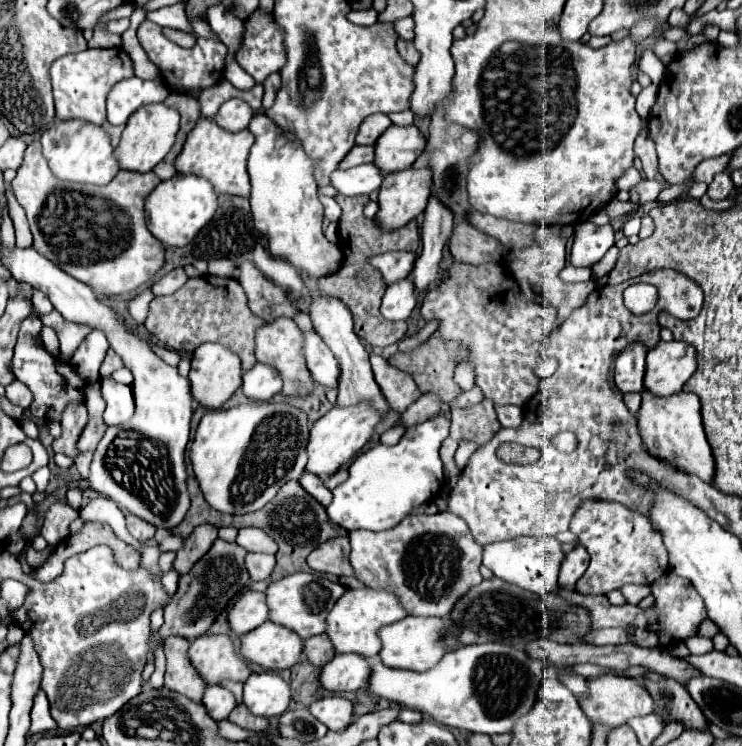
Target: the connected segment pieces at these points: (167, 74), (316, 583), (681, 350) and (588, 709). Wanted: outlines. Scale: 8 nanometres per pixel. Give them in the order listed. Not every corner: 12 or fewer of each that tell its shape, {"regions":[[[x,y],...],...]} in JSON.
{"regions":[[[145,20],[137,38],[174,91],[206,89],[224,71],[222,41],[182,49]],[[314,573],[266,589],[268,619],[302,639],[326,633],[346,589]],[[660,341],[646,357],[644,387],[680,393],[698,365],[684,341]],[[590,679],[582,711],[608,729],[654,713],[634,679]]]}

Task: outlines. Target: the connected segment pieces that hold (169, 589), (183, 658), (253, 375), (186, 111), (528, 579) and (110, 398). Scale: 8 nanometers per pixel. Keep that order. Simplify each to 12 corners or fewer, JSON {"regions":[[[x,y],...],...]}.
{"regions":[[[174,569],[162,577],[168,595],[176,593],[178,575]],[[166,637],[164,687],[202,705],[208,683],[188,657],[190,641]],[[256,363],[244,373],[242,393],[268,401],[282,391],[274,367]],[[182,93],[168,95],[166,103],[180,111],[180,131],[166,163],[174,163],[186,135],[200,119],[200,103]],[[516,537],[484,547],[502,581],[548,595],[558,587],[556,537]],[[104,379],[106,425],[122,425],[134,415],[132,389]]]}

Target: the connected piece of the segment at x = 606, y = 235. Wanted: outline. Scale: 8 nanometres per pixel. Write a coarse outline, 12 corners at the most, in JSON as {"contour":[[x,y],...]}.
{"contour":[[610,225],[574,227],[570,263],[590,267],[612,245]]}

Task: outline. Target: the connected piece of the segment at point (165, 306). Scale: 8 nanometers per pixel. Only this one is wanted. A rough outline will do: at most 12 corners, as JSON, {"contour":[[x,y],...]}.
{"contour":[[230,277],[188,279],[144,323],[174,351],[222,343],[256,363],[264,325]]}

